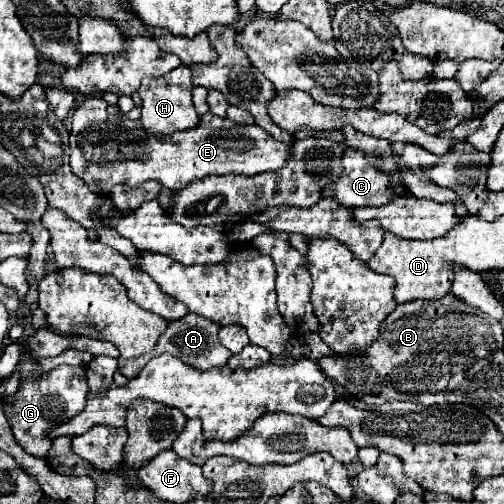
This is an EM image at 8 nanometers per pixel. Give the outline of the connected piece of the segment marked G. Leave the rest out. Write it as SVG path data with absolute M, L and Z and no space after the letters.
M25 359L17 365L17 371L23 373L21 389L5 401L5 417L11 425L11 431L17 439L17 443L35 457L45 457L51 439L47 437L49 431L59 427L61 423L75 417L85 407L85 397L89 391L89 385L85 381L85 367L71 367L71 365L59 365L57 369L51 369L43 373L39 379L33 379L35 361Z

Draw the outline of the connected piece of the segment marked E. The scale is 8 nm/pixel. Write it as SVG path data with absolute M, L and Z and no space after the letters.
M89 97L83 101L75 113L73 113L73 129L71 129L71 169L73 173L87 183L87 187L93 193L107 195L107 191L113 185L129 185L129 187L139 187L141 183L155 179L163 187L171 191L179 191L185 185L189 185L193 179L201 179L207 175L227 175L227 173L237 173L237 175L259 175L267 171L277 171L285 167L289 155L293 153L293 143L279 143L275 141L267 131L263 131L257 125L237 125L229 119L221 119L213 115L211 111L203 115L203 121L199 127L189 129L189 131L177 131L173 135L149 135L143 131L139 121L123 119L123 117L113 117L107 113L107 103L101 97Z

